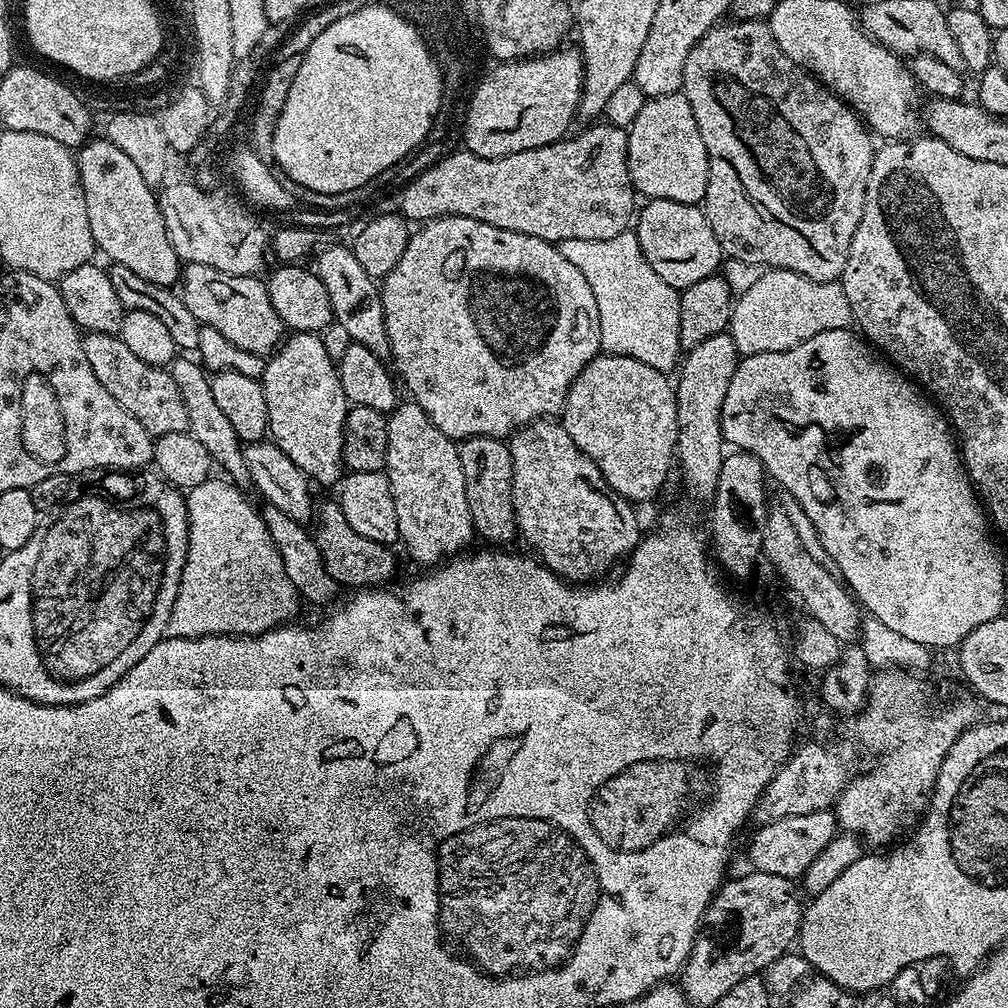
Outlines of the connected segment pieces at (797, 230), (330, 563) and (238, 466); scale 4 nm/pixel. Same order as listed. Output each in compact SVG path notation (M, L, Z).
M763 19L738 20L732 24L717 23L690 50L684 67L684 97L690 102L690 110L694 110L694 122L698 122L698 134L702 134L702 142L706 145L708 155L708 185L702 201L704 217L708 219L710 230L714 230L714 238L718 238L721 253L733 260L748 263L764 264L768 270L785 268L794 274L802 274L814 282L839 281L844 275L846 258L850 254L850 242L854 238L854 230L858 222L862 222L862 210L866 202L866 190L870 182L872 157L874 155L873 137L863 119L836 93L831 92L825 84L810 72L797 66L774 42L774 34Z
M335 499L326 501L321 508L319 505L314 524L317 524L317 528L314 528L314 537L325 560L325 569L337 585L349 584L349 589L363 590L393 583L392 575L396 572L396 556L392 553L393 549L386 544L370 542L370 538L356 533L350 527L350 522L346 522L346 514L342 514Z
M177 358L170 365L174 383L178 386L178 394L182 394L182 402L186 402L188 431L194 438L198 438L198 442L202 442L202 446L206 446L206 450L210 450L213 461L218 465L219 471L221 468L225 472L221 472L225 477L231 478L237 485L247 485L249 479L244 444L238 438L234 426L230 426L226 414L222 414L218 402L214 402L214 390L209 373L195 359L192 360Z

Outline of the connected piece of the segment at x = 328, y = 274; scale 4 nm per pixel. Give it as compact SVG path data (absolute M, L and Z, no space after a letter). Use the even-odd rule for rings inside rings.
M337 242L329 248L324 248L315 253L315 260L314 271L322 286L326 286L326 294L330 294L335 323L341 324L348 331L353 344L366 346L366 350L370 350L375 356L387 357L390 349L377 281L370 274L366 274L366 270L362 270L362 265L359 264L358 258L354 258L347 243Z

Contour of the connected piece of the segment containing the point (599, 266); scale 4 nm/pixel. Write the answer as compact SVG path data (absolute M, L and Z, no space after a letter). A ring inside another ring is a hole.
M629 230L614 238L591 240L570 238L558 245L562 258L574 262L582 270L582 278L594 290L598 302L600 347L609 356L638 358L646 366L665 374L681 363L680 292L672 288L654 270L642 254L635 231Z

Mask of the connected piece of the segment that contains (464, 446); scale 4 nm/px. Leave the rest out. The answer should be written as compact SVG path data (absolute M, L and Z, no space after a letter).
M472 436L469 440L459 441L462 474L466 482L466 502L470 502L472 527L475 535L484 540L493 540L493 545L508 546L512 539L517 539L516 511L512 497L512 455L508 444L498 436Z

